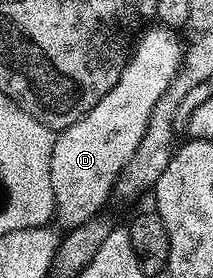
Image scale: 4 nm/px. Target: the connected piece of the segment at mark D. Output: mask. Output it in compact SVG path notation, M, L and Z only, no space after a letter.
M161 24L143 30L118 83L96 108L55 137L50 178L54 181L56 218L63 222L63 227L84 224L84 220L103 213L102 205L111 201L120 172L132 160L148 128L152 108L184 65L184 42L182 46L178 34L177 29Z

